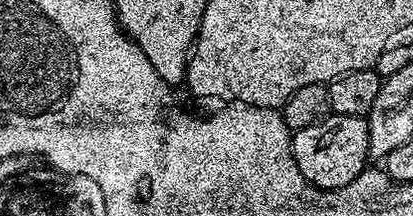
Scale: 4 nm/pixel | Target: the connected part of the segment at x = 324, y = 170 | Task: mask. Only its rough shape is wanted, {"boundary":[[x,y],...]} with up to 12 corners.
{"boundary":[[330,113],[292,131],[299,172],[338,190],[367,168],[365,118]]}

